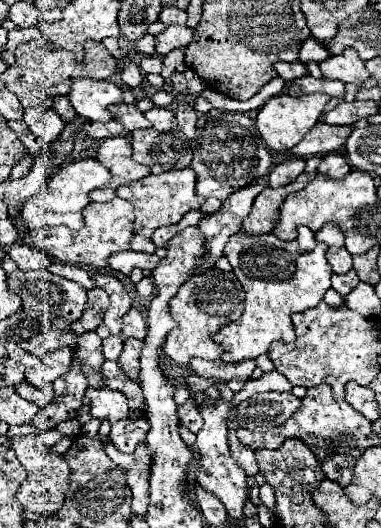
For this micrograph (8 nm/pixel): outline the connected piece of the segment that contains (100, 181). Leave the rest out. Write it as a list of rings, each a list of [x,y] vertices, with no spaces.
[[[85,158],[85,160],[77,160],[77,162],[63,166],[55,176],[51,176],[47,180],[47,188],[43,192],[35,194],[31,200],[27,200],[20,211],[27,228],[29,227],[32,242],[33,232],[41,230],[41,228],[53,228],[53,226],[63,226],[63,228],[71,228],[71,230],[83,228],[81,212],[89,204],[89,192],[105,186],[109,178],[111,178],[109,170],[103,168],[95,158]]]

